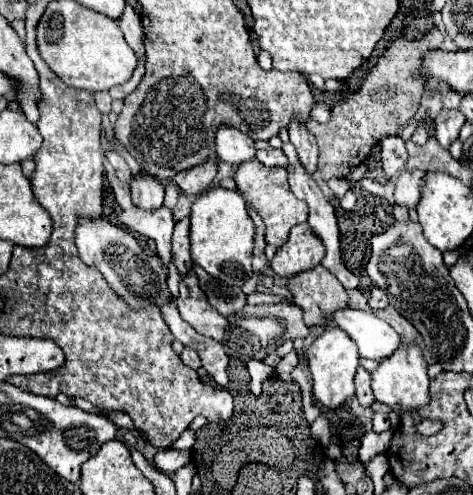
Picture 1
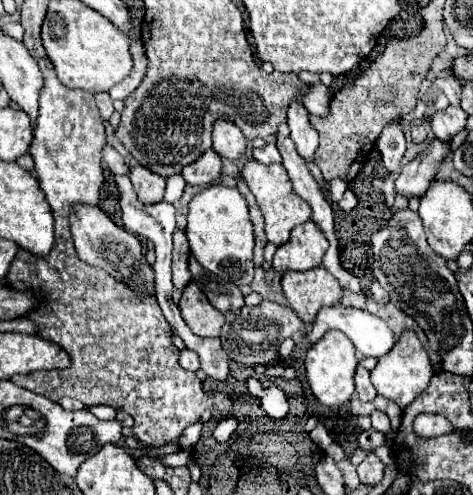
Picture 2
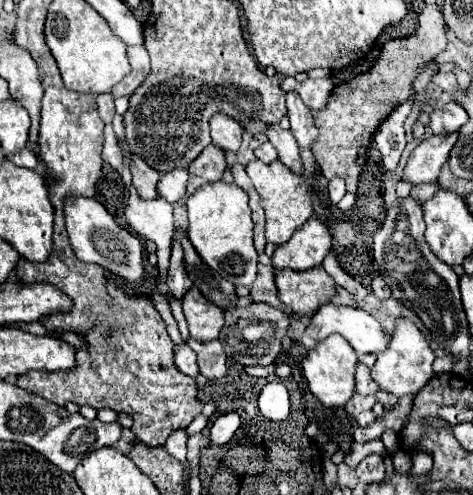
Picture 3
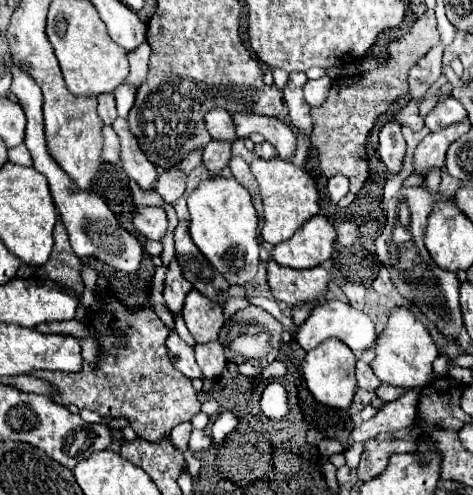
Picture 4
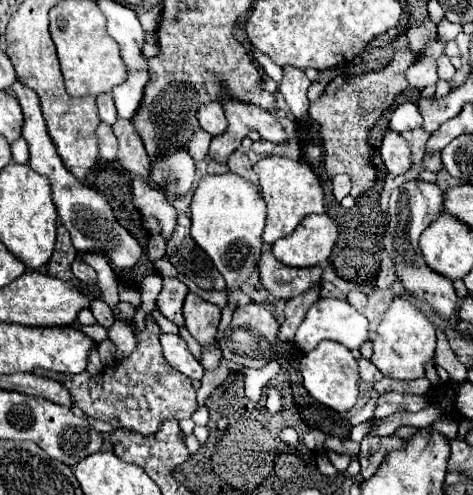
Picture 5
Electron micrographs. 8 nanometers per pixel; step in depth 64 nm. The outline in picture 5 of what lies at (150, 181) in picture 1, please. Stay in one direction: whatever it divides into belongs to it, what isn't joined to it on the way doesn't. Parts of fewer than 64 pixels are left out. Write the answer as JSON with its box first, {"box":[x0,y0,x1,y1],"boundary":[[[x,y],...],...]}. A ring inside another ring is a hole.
{"box":[112,118,150,180],"boundary":[[[118,118],[112,128],[118,138],[118,162],[122,164],[122,168],[128,170],[132,176],[150,180],[150,158],[132,122]]]}

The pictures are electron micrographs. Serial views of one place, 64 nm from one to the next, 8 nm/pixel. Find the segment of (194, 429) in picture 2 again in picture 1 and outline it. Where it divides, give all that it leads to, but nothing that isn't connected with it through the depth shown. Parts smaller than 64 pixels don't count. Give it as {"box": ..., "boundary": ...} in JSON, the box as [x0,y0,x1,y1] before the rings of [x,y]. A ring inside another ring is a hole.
{"box":[170,430,194,450],"boundary":[[[186,430],[170,448],[174,448],[174,450],[188,450],[188,448],[192,448],[192,444],[194,444],[194,432]]]}

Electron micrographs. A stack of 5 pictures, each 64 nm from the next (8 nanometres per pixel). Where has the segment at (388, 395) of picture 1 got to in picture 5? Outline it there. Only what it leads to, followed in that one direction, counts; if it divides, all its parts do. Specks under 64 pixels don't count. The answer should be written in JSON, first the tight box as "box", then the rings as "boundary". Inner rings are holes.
{"box":[372,298,436,380],"boundary":[[[394,298],[394,304],[388,308],[384,320],[378,326],[378,334],[374,338],[374,356],[372,364],[382,372],[382,376],[394,380],[416,380],[426,374],[426,364],[434,358],[436,352],[436,332],[432,322],[408,304],[402,298]]]}

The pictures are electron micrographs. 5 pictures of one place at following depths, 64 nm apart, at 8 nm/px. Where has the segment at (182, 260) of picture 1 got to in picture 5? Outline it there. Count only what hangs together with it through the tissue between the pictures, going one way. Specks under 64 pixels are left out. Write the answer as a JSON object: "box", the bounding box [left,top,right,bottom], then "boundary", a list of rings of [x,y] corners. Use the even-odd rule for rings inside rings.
{"box":[156,278,188,326],"boundary":[[[164,278],[162,280],[162,292],[156,300],[156,306],[176,326],[184,324],[182,304],[184,304],[186,294],[188,294],[188,286],[184,282],[180,282],[178,278]]]}

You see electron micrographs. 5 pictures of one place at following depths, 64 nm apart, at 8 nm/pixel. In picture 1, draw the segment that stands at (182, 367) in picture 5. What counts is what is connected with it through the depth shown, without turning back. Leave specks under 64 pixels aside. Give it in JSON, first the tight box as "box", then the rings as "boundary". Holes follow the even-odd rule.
{"box":[180,346,202,370],"boundary":[[[186,346],[186,348],[182,350],[180,358],[182,358],[182,362],[184,362],[186,366],[190,366],[190,368],[194,368],[194,370],[198,370],[198,368],[202,366],[198,352],[194,352],[194,348],[190,348],[190,346]]]}

